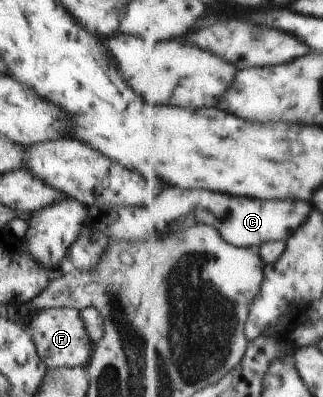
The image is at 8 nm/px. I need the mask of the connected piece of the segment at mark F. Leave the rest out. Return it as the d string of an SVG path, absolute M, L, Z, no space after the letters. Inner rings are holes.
M43 308L41 311L35 310L28 315L28 323L23 323L23 326L28 326L33 332L32 341L34 342L39 358L44 362L47 369L53 370L56 368L84 368L88 365L92 355L93 343L88 339L86 330L80 317L80 311L74 308Z

